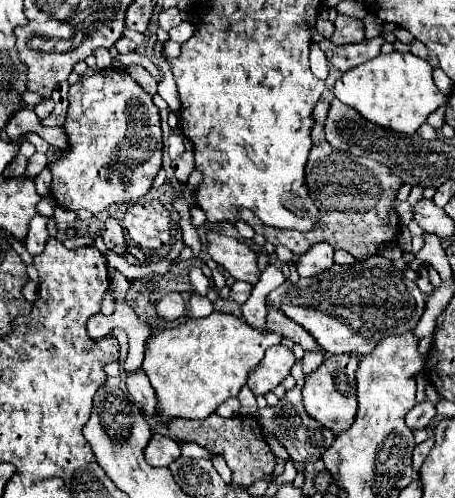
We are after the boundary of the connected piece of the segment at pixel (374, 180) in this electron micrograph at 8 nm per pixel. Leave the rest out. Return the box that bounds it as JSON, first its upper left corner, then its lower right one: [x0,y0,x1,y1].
[240,129,404,261]

